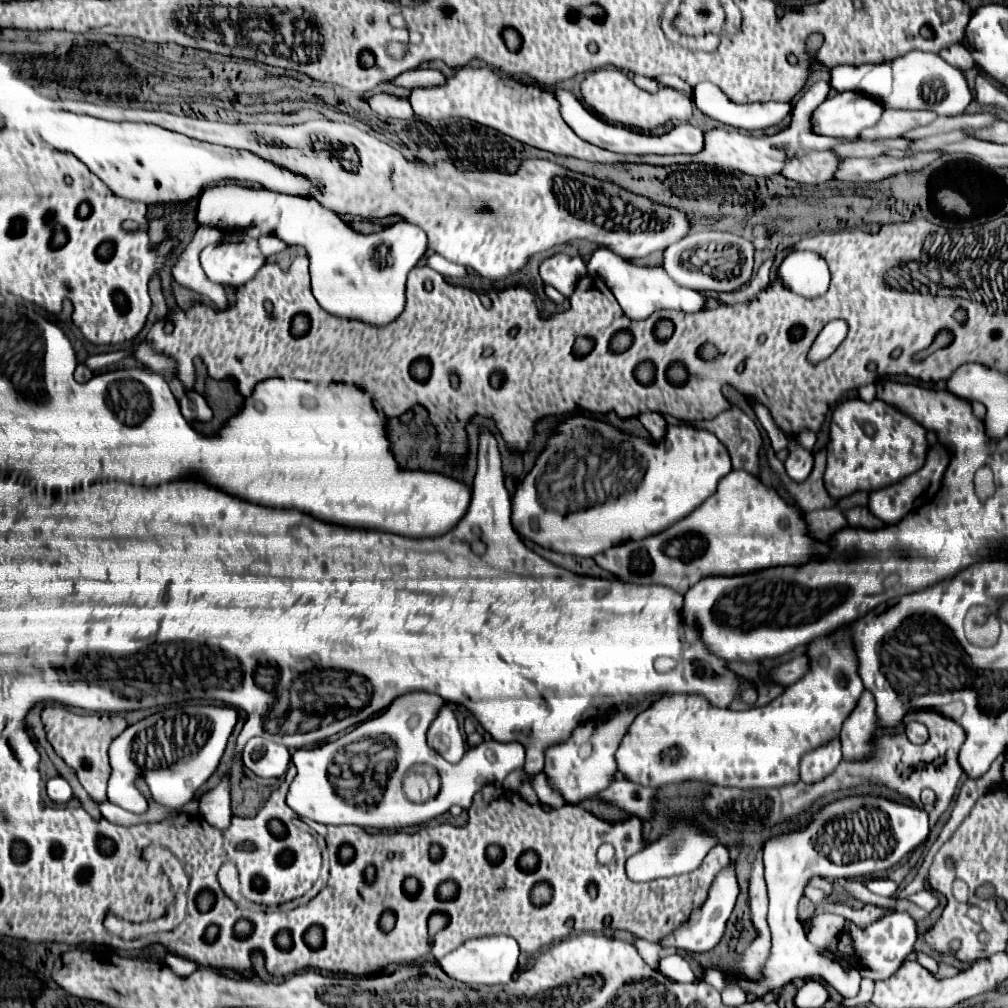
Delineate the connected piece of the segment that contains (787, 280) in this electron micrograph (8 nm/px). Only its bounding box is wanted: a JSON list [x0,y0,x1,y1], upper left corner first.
[778,250,830,298]

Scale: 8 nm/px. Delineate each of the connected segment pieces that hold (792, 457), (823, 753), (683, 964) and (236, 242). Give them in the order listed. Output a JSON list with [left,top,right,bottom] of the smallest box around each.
[[784,446,814,482],[800,742,842,784],[658,953,696,983],[200,234,266,284]]

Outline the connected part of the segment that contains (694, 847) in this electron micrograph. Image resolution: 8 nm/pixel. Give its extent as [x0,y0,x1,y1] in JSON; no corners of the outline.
[626,826,716,882]

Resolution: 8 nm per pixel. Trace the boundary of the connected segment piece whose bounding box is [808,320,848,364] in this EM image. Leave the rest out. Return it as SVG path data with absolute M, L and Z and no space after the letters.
M830 320L816 336L816 340L808 352L808 362L816 364L816 362L822 362L824 358L828 358L836 350L836 346L840 346L844 342L846 334L848 334L848 324L844 320Z

